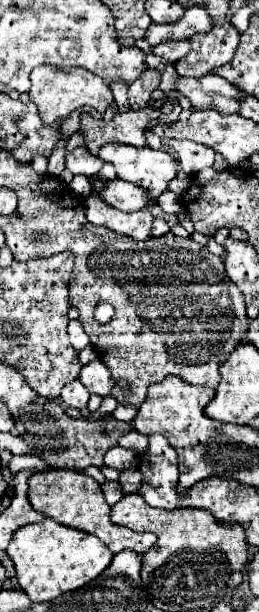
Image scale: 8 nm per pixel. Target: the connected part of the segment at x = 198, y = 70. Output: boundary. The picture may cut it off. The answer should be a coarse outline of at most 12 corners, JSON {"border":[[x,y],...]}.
{"border":[[224,17],[210,33],[190,39],[176,63],[186,77],[202,77],[230,63],[240,33]]}

